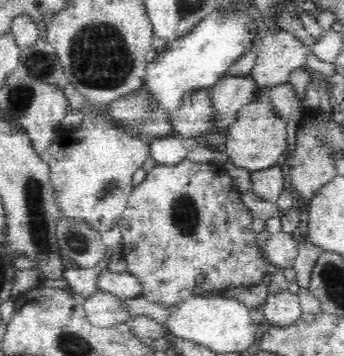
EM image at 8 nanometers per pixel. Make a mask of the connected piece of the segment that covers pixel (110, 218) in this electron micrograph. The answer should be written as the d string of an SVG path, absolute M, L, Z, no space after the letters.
M88 113L80 128L78 131L63 130L42 150L40 158L49 165L49 180L53 187L54 200L61 213L71 218L85 219L93 229L101 233L116 225L115 222L134 189L133 173L145 162L150 152L150 145L136 136L115 128L103 117Z

